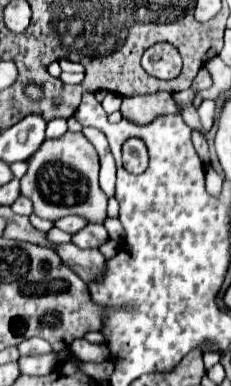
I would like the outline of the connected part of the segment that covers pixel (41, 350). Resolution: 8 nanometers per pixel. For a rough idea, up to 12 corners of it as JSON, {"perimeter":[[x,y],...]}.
{"perimeter":[[39,337],[19,345],[21,355],[47,355],[49,343]]}

